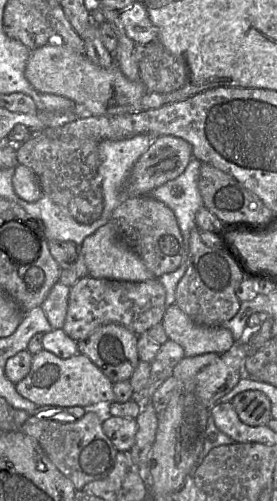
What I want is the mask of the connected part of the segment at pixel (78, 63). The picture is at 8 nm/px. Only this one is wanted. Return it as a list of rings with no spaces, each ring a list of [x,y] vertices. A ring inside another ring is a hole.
[[[54,39],[30,51],[25,77],[38,92],[72,100],[79,117],[141,112],[140,101],[148,93],[144,84],[129,80],[115,63],[108,68],[100,67],[93,64],[84,53],[76,52]]]

